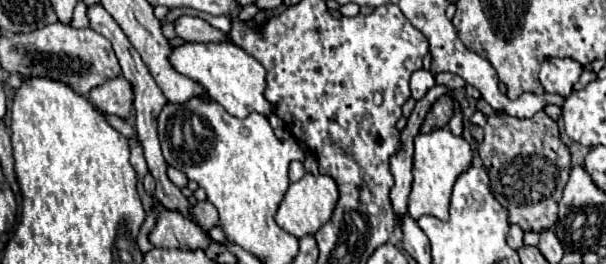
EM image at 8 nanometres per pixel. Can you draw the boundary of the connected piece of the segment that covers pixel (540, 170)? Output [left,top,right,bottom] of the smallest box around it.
[477,100,571,232]

